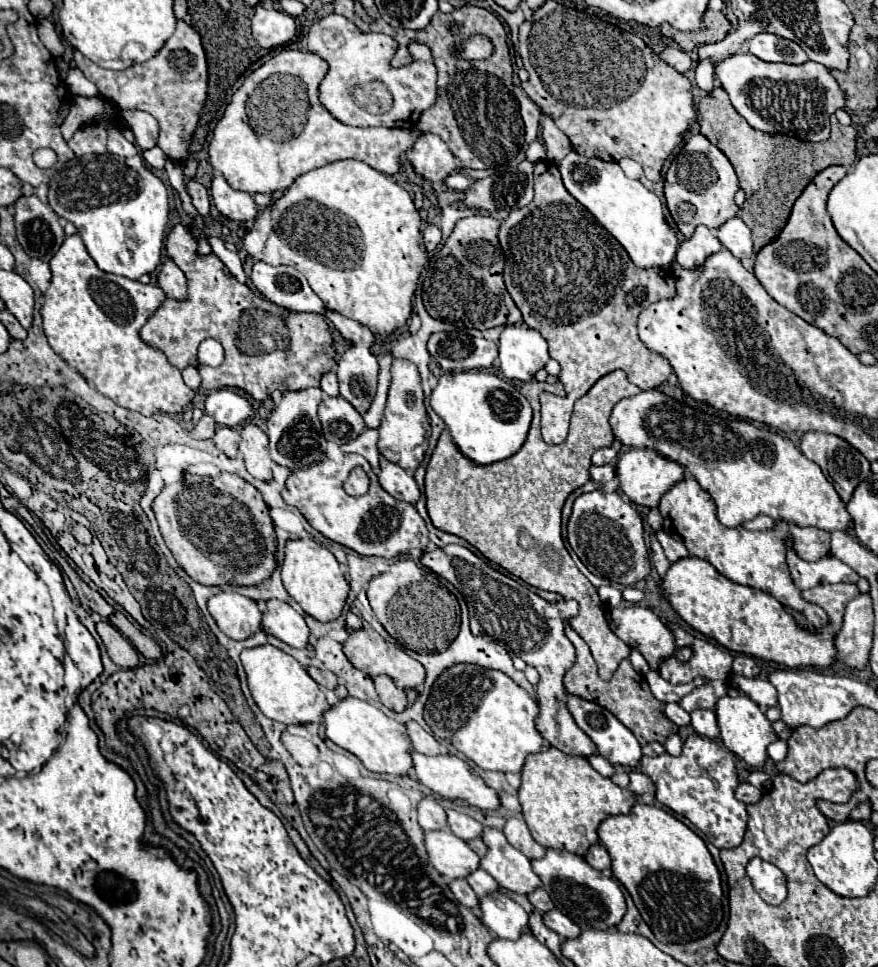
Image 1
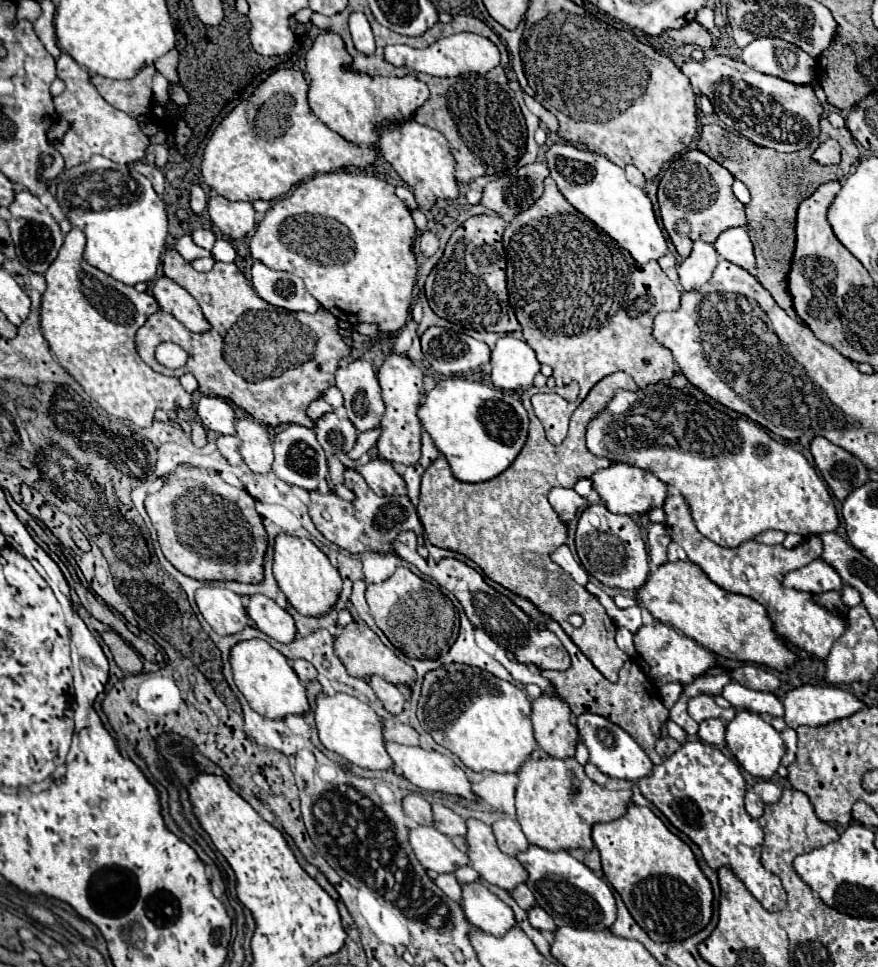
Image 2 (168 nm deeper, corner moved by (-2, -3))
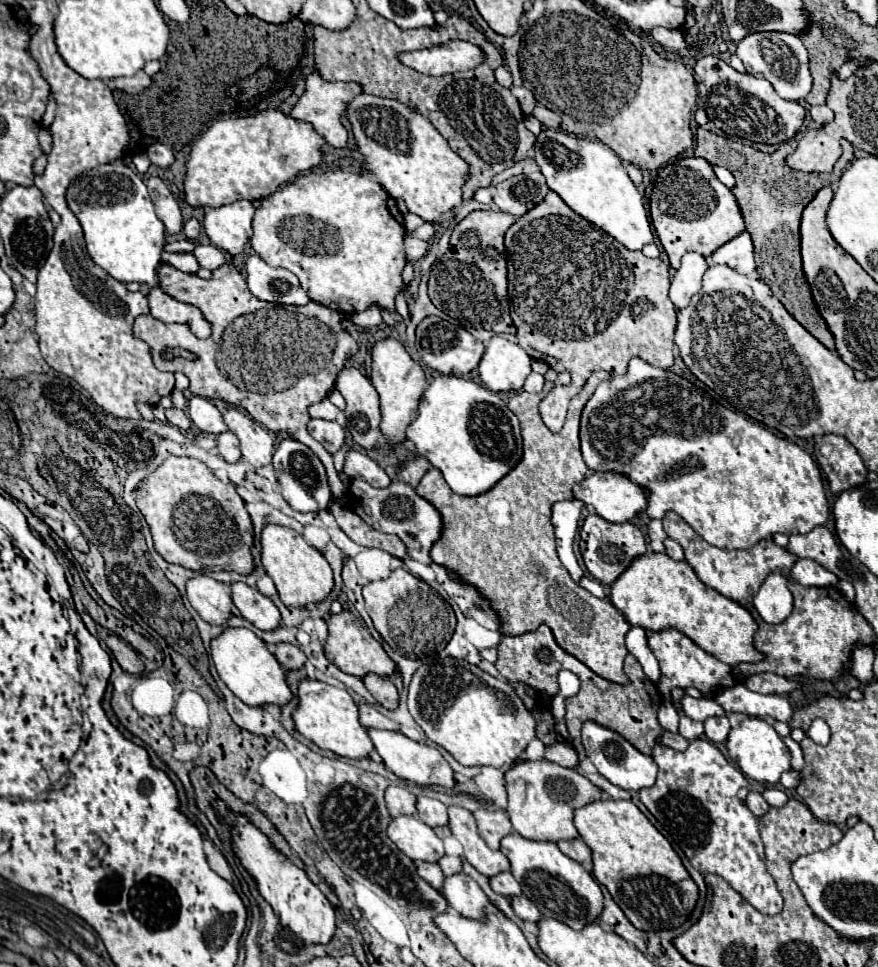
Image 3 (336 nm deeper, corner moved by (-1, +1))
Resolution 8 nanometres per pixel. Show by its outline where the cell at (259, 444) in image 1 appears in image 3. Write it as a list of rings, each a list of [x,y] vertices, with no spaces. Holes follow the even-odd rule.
[[[229,407],[223,409],[223,419],[227,427],[239,437],[241,441],[241,453],[243,459],[255,467],[263,467],[271,463],[273,455],[273,435],[259,425],[255,419],[251,419],[247,413]]]

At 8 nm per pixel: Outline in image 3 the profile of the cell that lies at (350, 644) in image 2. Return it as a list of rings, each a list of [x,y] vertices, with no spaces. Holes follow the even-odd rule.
[[[341,611],[339,615],[331,615],[327,625],[329,625],[329,637],[325,643],[325,655],[343,673],[349,673],[355,677],[365,677],[369,673],[389,677],[397,671],[397,663],[385,653],[383,645],[377,639],[373,639],[373,635],[365,627],[365,623],[351,611]]]

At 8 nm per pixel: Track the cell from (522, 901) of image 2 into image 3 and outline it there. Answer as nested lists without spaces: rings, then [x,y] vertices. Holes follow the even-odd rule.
[[[499,873],[495,877],[491,877],[491,887],[495,893],[505,895],[505,897],[517,897],[521,895],[521,887],[515,881],[515,877],[511,873]]]

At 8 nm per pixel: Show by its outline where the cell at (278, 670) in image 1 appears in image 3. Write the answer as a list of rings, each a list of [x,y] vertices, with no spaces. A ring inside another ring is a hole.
[[[243,627],[225,629],[217,639],[211,641],[211,659],[225,685],[249,707],[263,707],[263,705],[281,707],[293,699],[293,693],[287,685],[287,675],[279,665],[277,657],[269,651],[267,643],[263,643],[249,629]]]

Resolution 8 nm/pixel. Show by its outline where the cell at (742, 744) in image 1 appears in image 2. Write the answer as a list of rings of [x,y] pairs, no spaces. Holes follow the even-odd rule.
[[[738,711],[736,717],[726,725],[726,745],[732,751],[732,755],[738,759],[738,763],[750,775],[760,779],[772,779],[786,753],[780,733],[770,723],[766,723],[758,713],[752,711]]]

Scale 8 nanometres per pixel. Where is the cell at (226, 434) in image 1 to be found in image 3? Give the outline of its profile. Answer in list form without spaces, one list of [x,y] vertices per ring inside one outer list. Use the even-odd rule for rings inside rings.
[[[225,431],[217,437],[217,449],[219,455],[227,461],[227,463],[237,463],[241,459],[241,449],[239,449],[239,439],[235,433]]]

